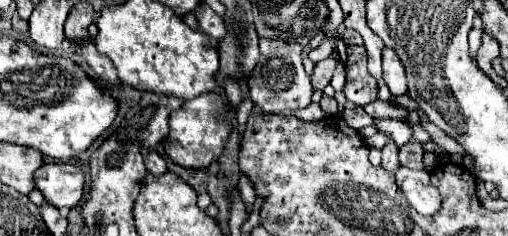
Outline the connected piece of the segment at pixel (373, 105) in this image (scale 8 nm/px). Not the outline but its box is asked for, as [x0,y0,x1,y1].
[364,100,408,120]

